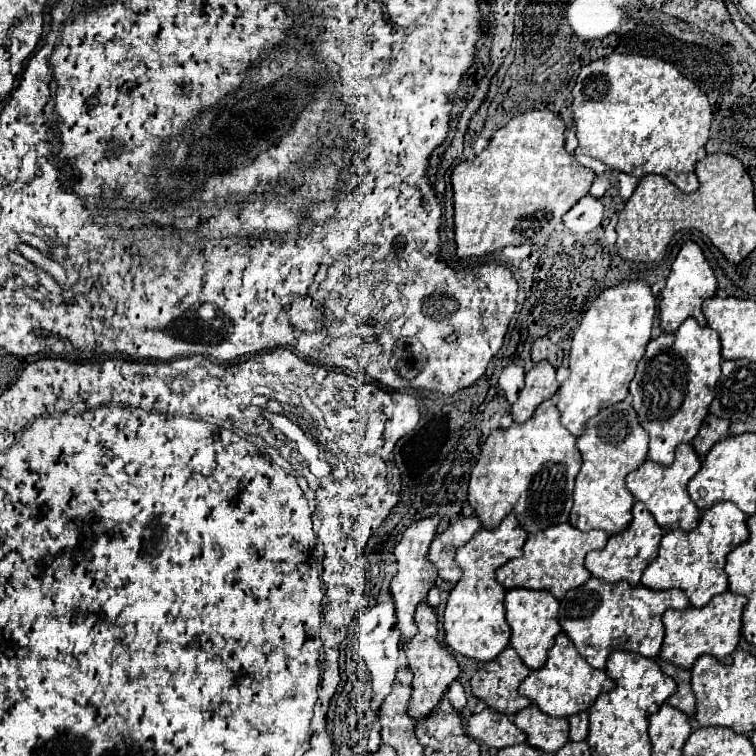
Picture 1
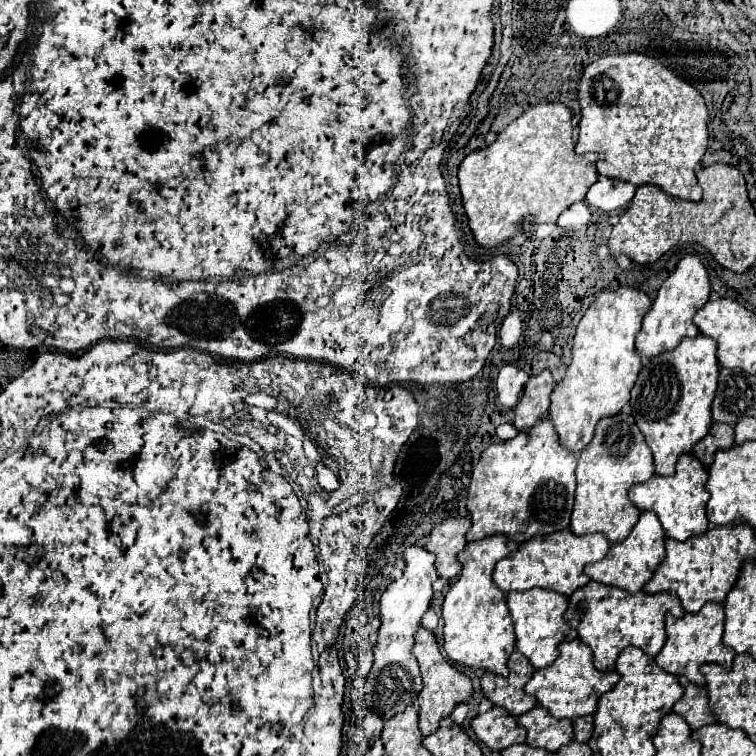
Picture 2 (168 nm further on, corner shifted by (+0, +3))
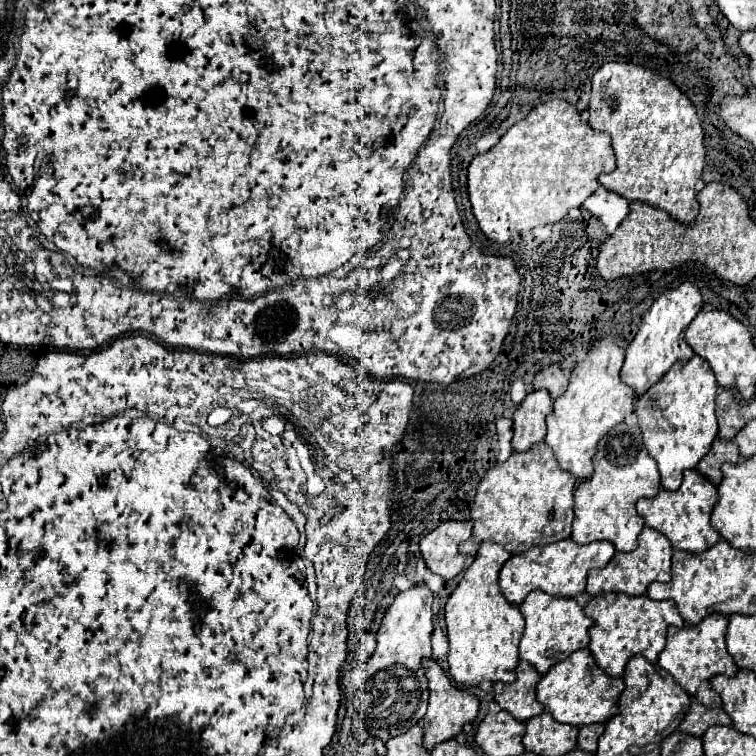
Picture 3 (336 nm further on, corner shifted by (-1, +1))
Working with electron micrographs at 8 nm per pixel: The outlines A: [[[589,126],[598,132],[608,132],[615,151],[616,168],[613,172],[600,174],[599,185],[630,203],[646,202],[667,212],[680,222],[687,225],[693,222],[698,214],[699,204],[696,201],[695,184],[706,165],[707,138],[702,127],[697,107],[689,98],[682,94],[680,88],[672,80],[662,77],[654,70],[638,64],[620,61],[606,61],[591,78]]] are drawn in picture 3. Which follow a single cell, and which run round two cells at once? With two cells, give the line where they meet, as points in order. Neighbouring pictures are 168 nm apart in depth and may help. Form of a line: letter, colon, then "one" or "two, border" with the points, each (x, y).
A: one

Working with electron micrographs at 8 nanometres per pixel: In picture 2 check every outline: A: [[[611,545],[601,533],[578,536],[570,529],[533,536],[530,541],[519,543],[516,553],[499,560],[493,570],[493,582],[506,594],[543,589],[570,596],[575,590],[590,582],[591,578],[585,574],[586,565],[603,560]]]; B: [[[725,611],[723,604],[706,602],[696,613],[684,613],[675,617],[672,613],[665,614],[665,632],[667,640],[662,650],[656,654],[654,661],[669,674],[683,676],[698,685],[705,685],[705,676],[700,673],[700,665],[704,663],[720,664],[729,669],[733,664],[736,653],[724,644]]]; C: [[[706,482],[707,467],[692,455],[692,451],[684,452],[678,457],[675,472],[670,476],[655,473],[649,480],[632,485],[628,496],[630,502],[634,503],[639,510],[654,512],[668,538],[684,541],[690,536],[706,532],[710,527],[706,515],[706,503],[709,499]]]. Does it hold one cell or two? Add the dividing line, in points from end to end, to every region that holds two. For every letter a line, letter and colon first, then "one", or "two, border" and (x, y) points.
A: one
B: one
C: one

